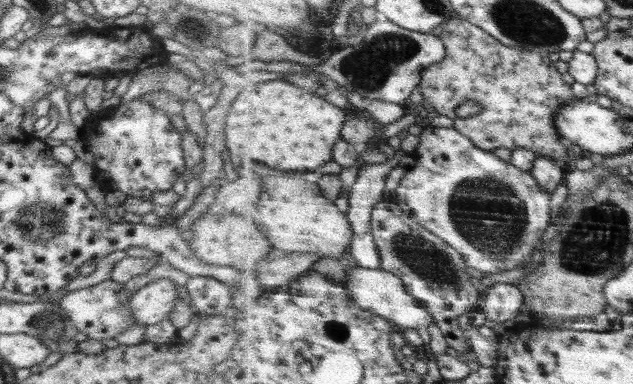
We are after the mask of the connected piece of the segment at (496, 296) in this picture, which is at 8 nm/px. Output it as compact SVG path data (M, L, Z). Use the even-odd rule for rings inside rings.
M496 283L485 291L480 310L489 320L495 320L503 327L508 327L521 314L525 302L524 292L519 285Z

